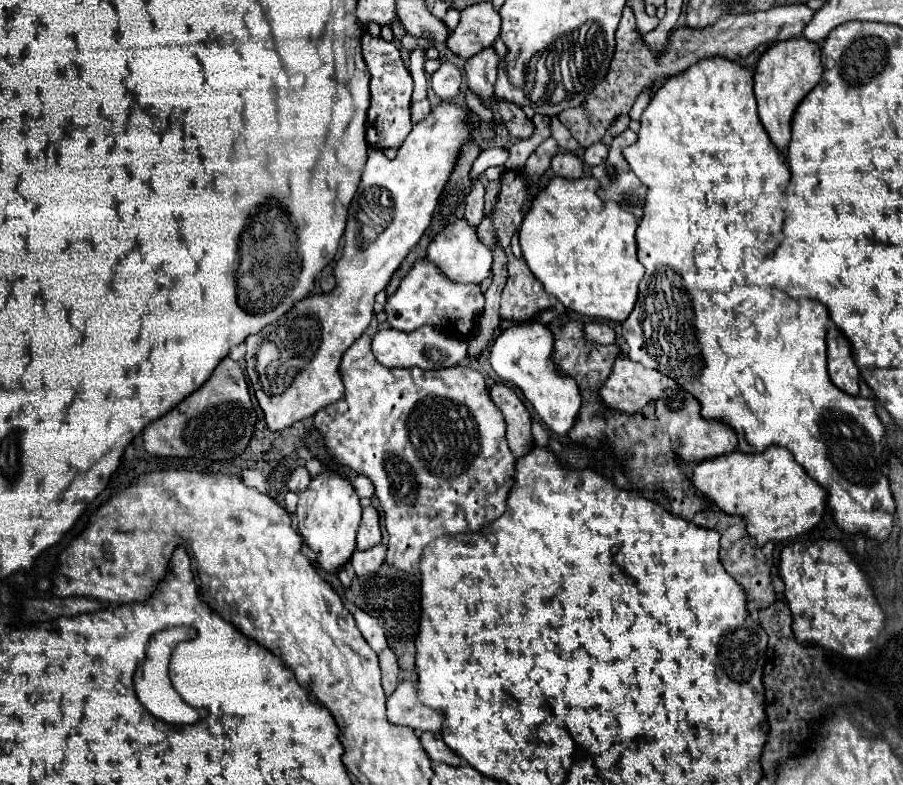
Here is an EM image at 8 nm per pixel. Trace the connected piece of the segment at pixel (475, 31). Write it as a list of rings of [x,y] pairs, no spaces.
[[[477,3],[461,11],[459,25],[447,35],[447,49],[461,59],[471,59],[481,49],[491,47],[499,37],[501,17],[493,11],[493,5]]]

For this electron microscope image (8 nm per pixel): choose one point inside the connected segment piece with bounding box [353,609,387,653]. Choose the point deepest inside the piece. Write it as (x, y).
(371, 630)

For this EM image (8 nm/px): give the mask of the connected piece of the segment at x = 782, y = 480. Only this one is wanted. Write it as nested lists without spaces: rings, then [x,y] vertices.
[[[769,447],[753,455],[733,451],[731,455],[707,459],[695,465],[691,483],[727,515],[743,517],[747,535],[755,537],[759,547],[767,541],[787,541],[807,533],[821,521],[825,511],[825,489],[805,473],[785,447]]]

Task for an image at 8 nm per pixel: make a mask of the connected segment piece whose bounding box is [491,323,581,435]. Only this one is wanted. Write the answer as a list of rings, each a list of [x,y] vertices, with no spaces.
[[[543,323],[513,325],[509,329],[503,329],[495,343],[491,345],[491,367],[501,379],[511,381],[523,391],[525,399],[533,405],[539,419],[555,435],[567,435],[581,409],[581,393],[579,385],[575,385],[575,379],[567,377],[565,373],[559,371],[559,367],[555,367],[553,345],[555,345],[553,333],[547,325]]]

